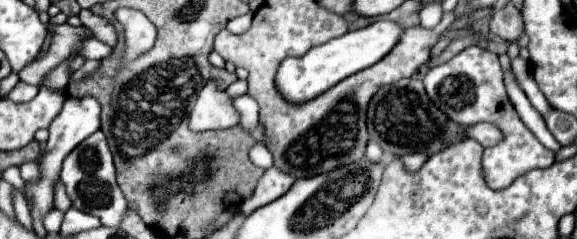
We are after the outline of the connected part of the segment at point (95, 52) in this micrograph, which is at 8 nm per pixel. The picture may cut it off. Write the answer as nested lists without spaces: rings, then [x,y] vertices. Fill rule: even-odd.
[[[89,36],[83,40],[83,48],[81,48],[81,56],[85,56],[87,60],[95,60],[95,58],[107,58],[111,54],[111,46],[103,44],[101,40],[97,40],[95,36]]]

